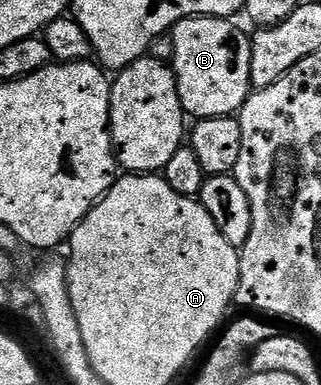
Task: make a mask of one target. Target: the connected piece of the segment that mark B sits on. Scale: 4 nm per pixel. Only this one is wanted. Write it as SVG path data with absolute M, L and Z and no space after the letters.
M188 17L171 30L173 61L181 106L190 118L232 117L251 92L251 37L223 17Z

